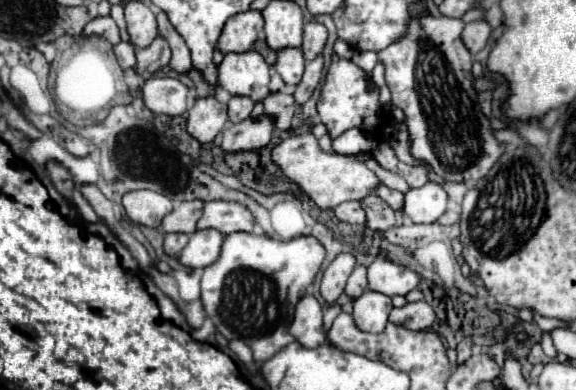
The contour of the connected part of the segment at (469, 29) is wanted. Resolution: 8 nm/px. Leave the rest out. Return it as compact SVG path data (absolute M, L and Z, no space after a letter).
M477 20L477 22L465 24L461 40L471 54L477 54L487 44L489 34L491 34L491 26L485 20Z

